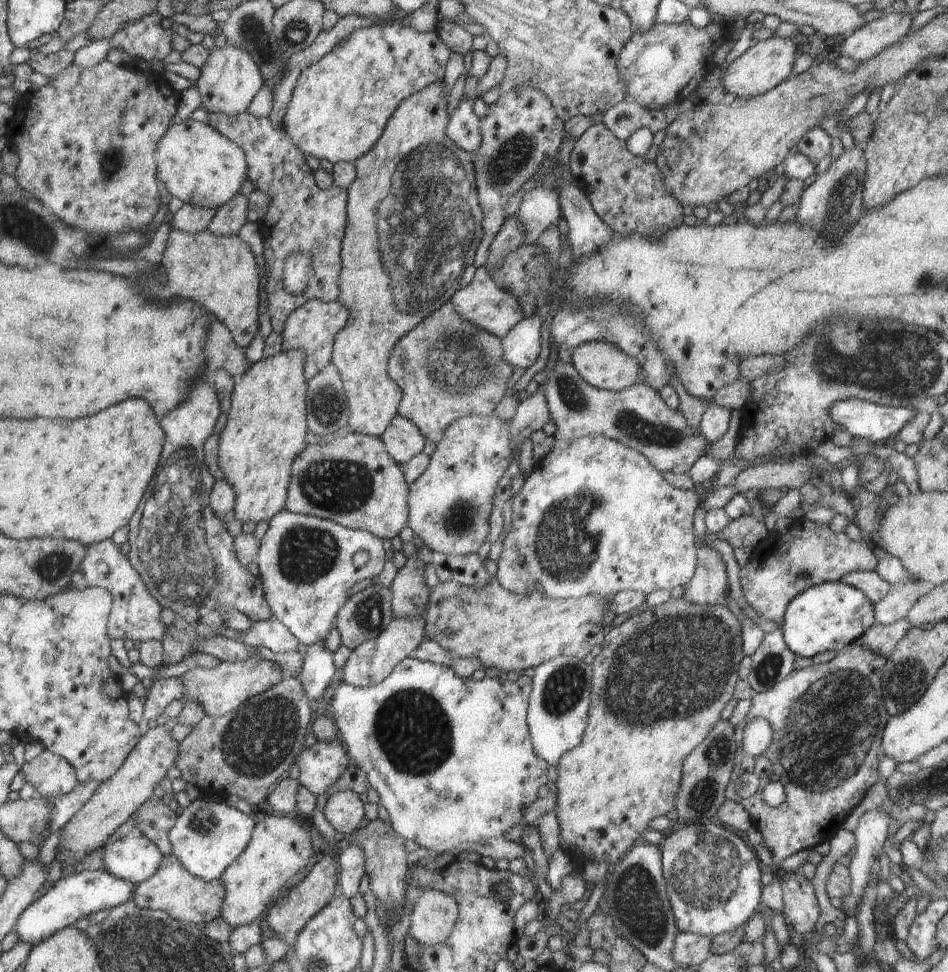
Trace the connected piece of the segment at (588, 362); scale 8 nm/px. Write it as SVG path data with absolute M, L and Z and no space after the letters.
M582 342L571 352L574 368L582 380L598 390L622 391L644 383L638 362L608 342Z

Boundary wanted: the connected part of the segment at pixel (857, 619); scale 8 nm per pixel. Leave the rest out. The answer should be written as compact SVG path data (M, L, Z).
M831 581L804 590L790 602L781 632L793 654L812 658L828 650L842 650L873 627L874 610L870 600L858 588Z

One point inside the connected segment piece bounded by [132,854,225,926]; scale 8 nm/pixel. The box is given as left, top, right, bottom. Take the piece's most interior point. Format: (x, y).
(184, 897)

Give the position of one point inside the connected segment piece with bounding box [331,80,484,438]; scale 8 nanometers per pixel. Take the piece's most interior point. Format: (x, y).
(415, 186)

